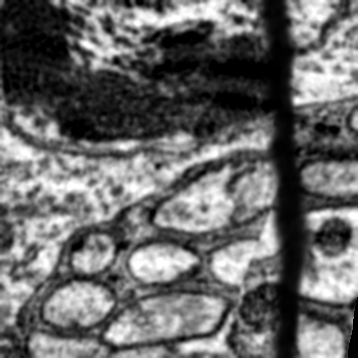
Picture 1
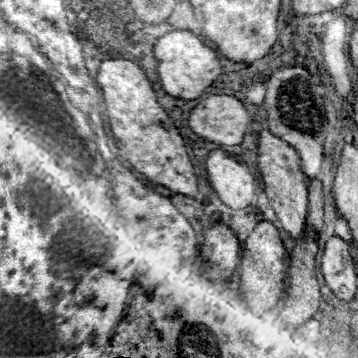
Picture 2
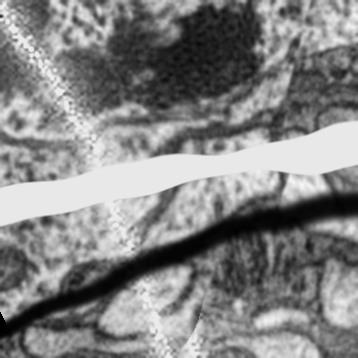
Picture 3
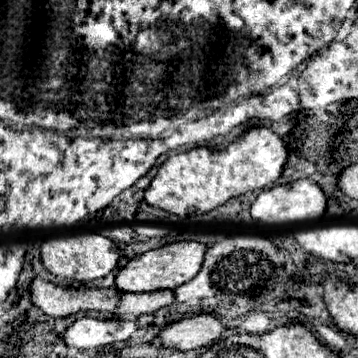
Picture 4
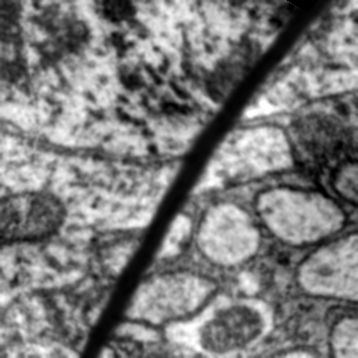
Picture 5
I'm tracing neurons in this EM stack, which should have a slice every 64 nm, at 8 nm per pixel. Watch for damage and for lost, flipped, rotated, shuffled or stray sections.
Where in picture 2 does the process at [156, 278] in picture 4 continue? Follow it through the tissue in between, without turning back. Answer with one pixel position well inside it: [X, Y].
[286, 187]

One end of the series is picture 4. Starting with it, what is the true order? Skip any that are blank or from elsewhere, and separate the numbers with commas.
4, 1, 3, 2, 5

